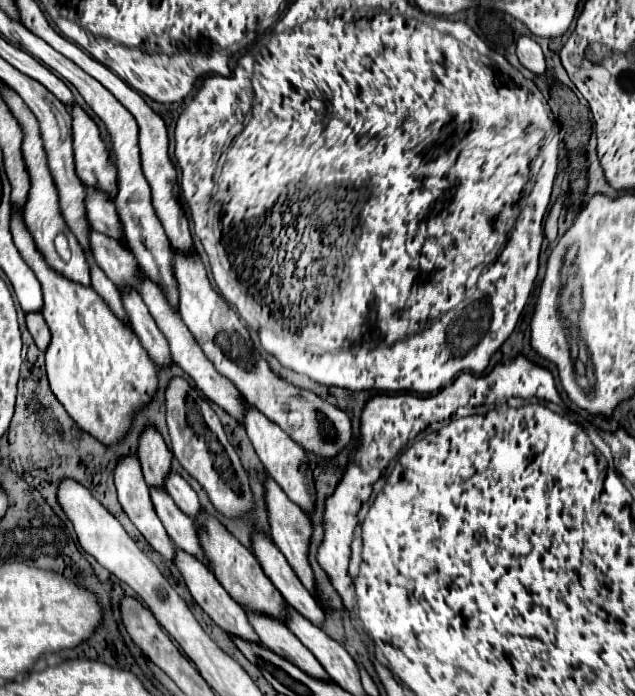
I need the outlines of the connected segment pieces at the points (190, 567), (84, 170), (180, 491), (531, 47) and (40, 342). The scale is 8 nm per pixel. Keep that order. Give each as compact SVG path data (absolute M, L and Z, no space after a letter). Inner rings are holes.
M175 548L175 558L173 558L173 564L179 568L179 572L181 572L181 576L183 576L183 580L185 580L185 584L187 584L187 588L189 588L189 592L191 592L191 596L193 596L193 600L211 616L211 620L219 626L219 628L223 628L225 632L231 632L231 634L237 634L237 636L241 636L241 638L247 638L247 640L253 640L253 642L259 642L259 638L257 638L257 634L253 632L253 628L249 626L249 622L247 622L247 618L245 618L245 612L243 612L243 608L225 592L225 588L217 582L217 578L213 576L213 572L201 562L201 560L197 560L195 556L189 556L187 552L181 552L181 548Z
M73 104L69 110L73 118L73 150L79 180L85 186L105 190L113 196L117 192L117 172L113 170L97 124L79 104Z
M173 470L173 476L169 476L169 480L165 480L165 490L169 492L169 496L175 500L175 504L187 514L187 516L195 516L201 510L199 498L195 494L195 490L187 484L187 480Z
M527 36L519 38L519 42L517 42L517 56L519 56L521 64L523 64L527 70L531 70L533 74L545 76L545 74L549 72L547 62L545 62L545 54L543 54L541 46L539 46L535 40L531 40L531 38L527 38Z
M27 312L27 328L29 328L29 332L31 332L35 344L37 344L41 350L45 350L47 344L49 344L51 334L49 334L49 328L47 328L47 324L45 324L41 312Z

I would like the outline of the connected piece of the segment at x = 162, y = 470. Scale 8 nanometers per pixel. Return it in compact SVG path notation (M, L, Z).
M147 424L141 432L137 456L141 462L145 482L149 486L163 486L163 480L171 470L171 456L173 454L165 446L161 432L153 424Z

